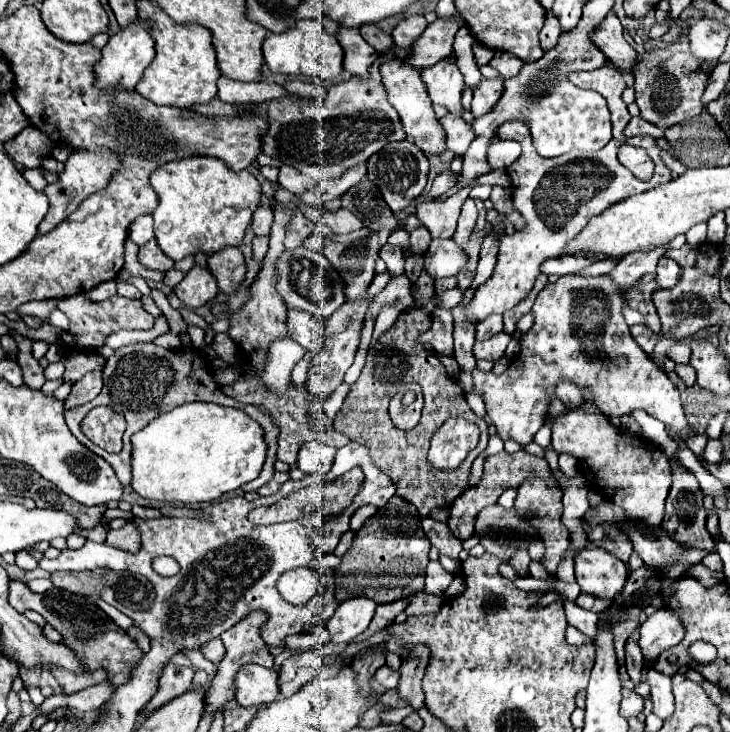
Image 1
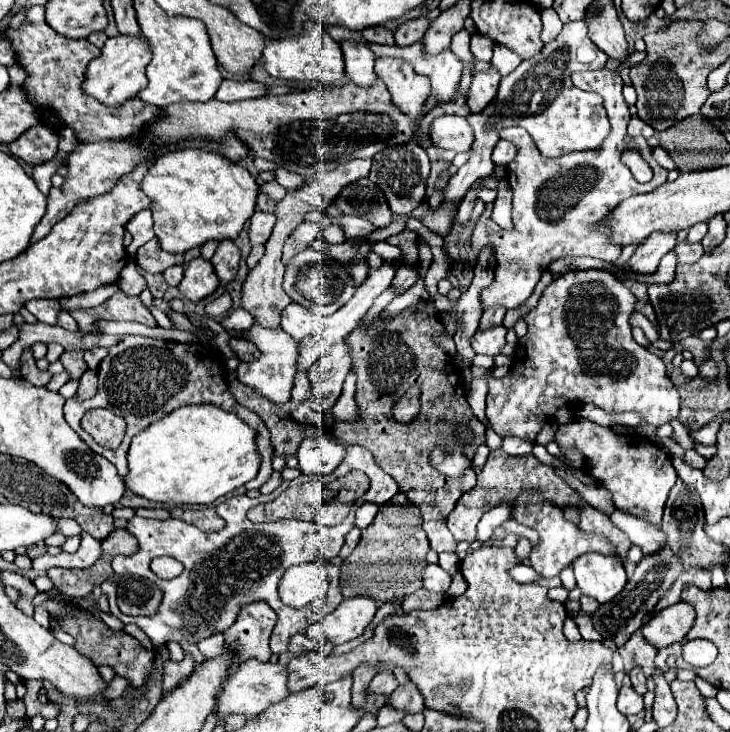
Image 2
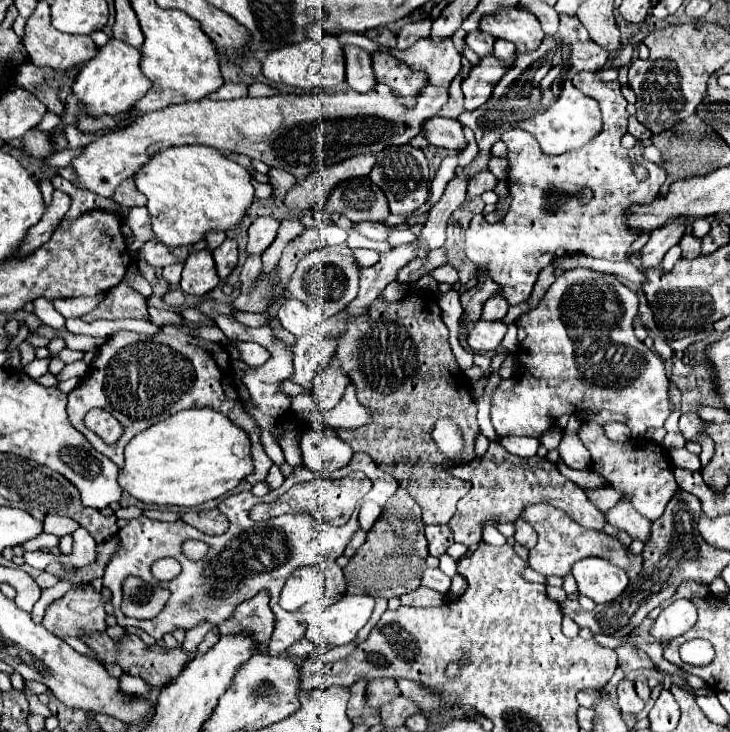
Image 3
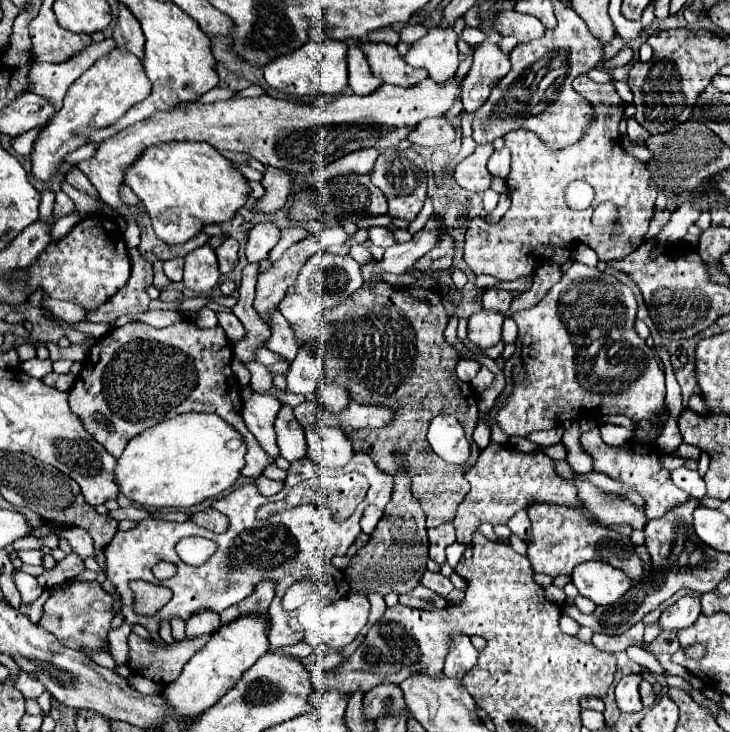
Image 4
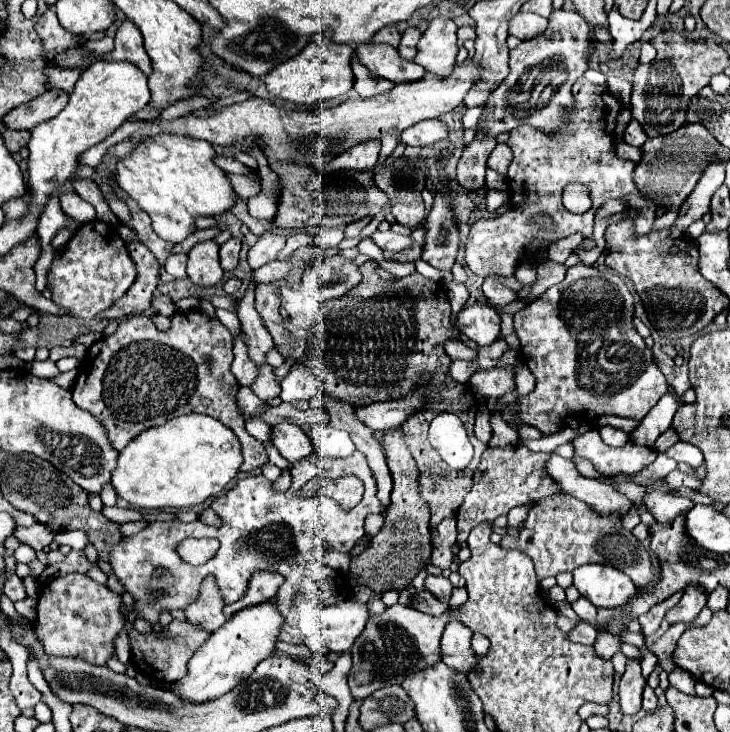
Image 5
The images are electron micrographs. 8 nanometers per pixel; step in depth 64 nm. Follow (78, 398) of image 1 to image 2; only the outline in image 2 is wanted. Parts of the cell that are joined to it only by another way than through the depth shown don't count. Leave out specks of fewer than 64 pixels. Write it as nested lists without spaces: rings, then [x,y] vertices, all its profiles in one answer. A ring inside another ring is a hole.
[[[96,370],[86,371],[79,379],[78,398],[88,398],[96,394],[96,386],[98,386],[98,377]]]

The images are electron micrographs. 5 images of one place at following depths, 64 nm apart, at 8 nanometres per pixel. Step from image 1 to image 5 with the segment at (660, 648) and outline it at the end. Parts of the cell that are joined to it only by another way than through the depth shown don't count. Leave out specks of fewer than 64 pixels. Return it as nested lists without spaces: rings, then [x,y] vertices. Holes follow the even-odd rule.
[[[690,584],[690,588],[684,590],[684,596],[680,598],[680,602],[666,612],[666,620],[670,624],[692,622],[698,616],[698,612],[706,606],[706,598],[708,598],[708,592],[704,592],[704,588]]]

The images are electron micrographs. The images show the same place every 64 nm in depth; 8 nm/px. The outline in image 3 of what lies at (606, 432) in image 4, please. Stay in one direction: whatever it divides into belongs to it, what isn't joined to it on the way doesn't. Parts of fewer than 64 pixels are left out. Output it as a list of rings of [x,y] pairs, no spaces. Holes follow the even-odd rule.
[[[606,424],[604,426],[606,438],[612,442],[626,442],[630,438],[630,428],[626,424]]]

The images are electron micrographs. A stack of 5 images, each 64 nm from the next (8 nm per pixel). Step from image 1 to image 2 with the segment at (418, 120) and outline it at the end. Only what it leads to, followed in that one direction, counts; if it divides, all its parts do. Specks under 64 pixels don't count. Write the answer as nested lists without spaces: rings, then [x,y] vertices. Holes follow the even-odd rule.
[[[376,58],[376,74],[388,86],[392,102],[410,116],[420,116],[422,104],[430,94],[426,76],[414,72],[414,68],[398,58]]]

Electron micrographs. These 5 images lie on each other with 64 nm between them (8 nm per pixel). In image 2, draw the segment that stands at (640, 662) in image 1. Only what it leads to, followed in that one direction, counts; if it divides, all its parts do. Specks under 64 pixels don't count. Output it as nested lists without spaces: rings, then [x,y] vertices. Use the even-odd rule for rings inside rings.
[[[634,668],[634,670],[630,670],[630,680],[632,680],[632,686],[634,686],[634,690],[638,692],[638,694],[646,694],[648,692],[648,688],[646,688],[646,676],[644,676],[644,672],[640,670],[640,668]]]

